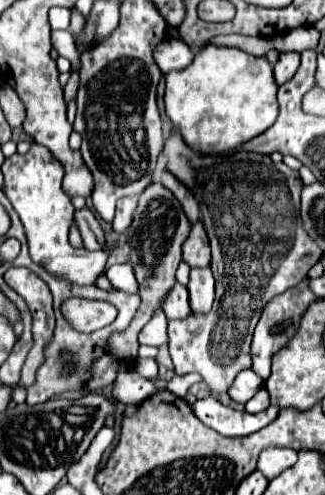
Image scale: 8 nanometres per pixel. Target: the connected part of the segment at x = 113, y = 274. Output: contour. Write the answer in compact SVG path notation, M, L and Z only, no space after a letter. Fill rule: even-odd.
M119 264L119 266L113 266L105 272L105 276L109 278L109 282L117 288L117 290L123 290L123 292L137 292L137 280L133 276L133 268L129 264Z

